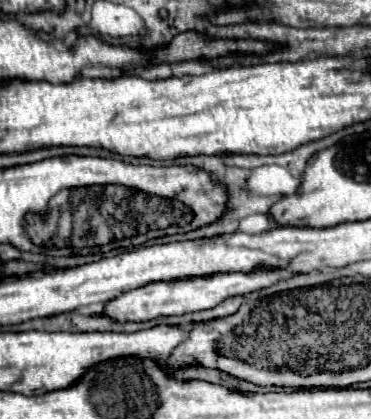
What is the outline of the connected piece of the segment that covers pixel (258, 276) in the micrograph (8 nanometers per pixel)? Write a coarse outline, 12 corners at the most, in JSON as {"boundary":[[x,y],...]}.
{"boundary":[[220,272],[154,282],[104,306],[114,320],[200,312],[292,272]]}

